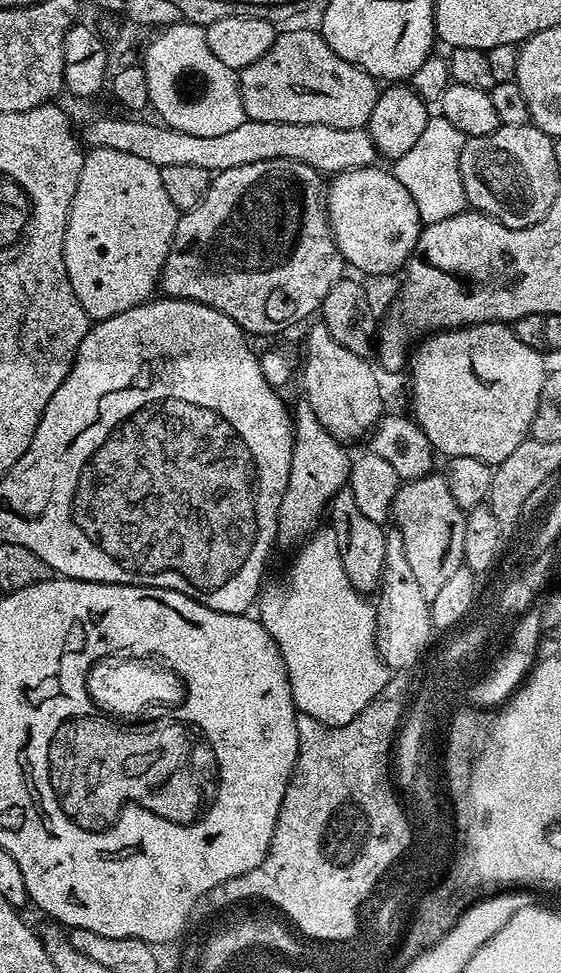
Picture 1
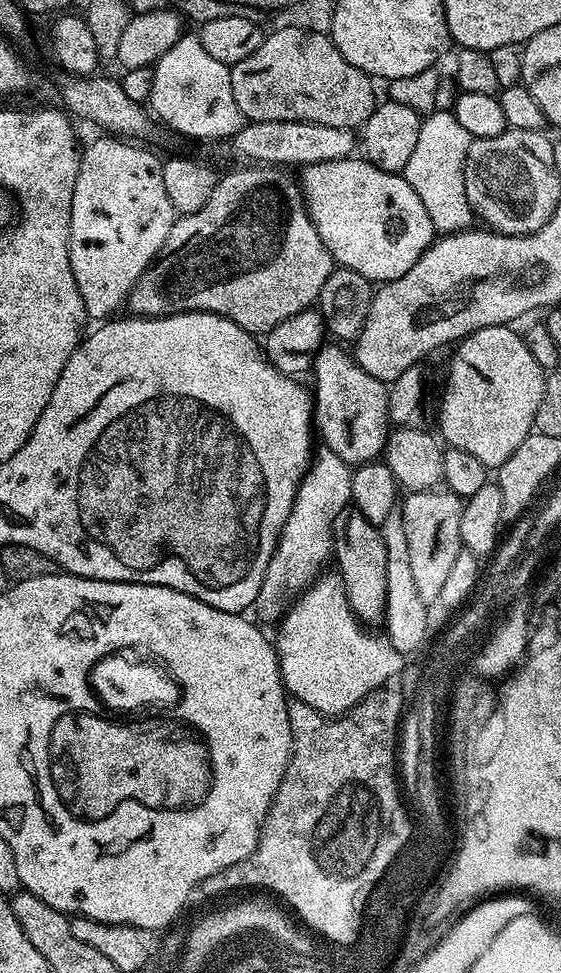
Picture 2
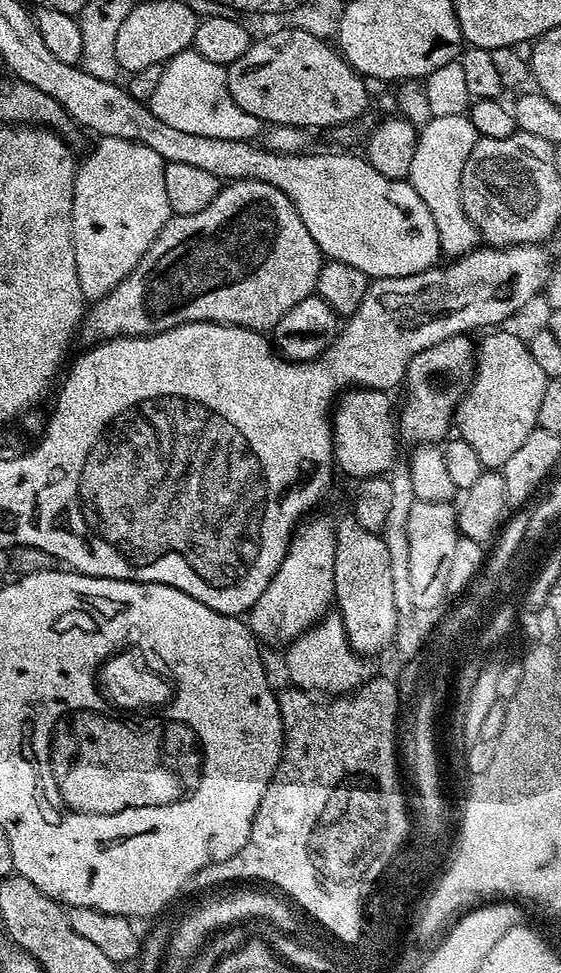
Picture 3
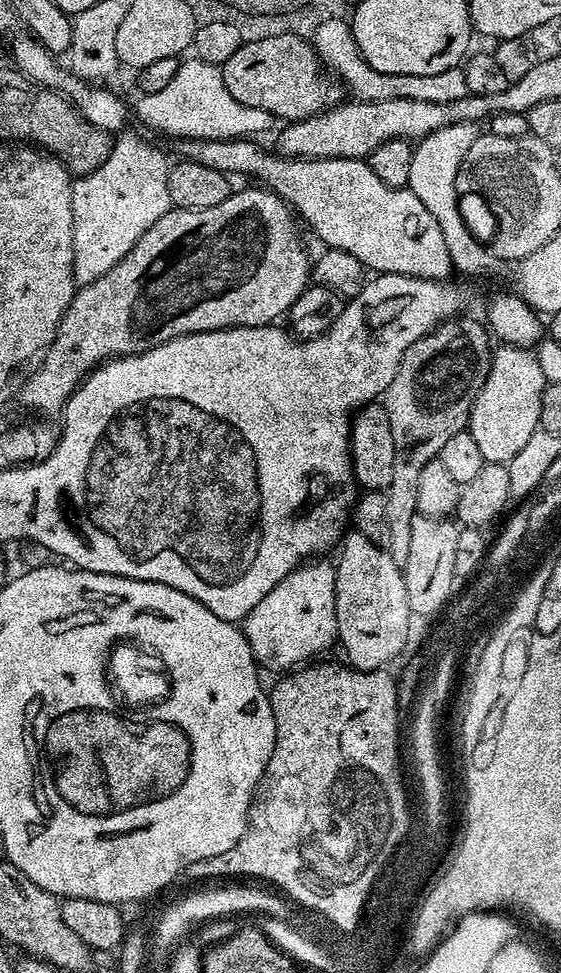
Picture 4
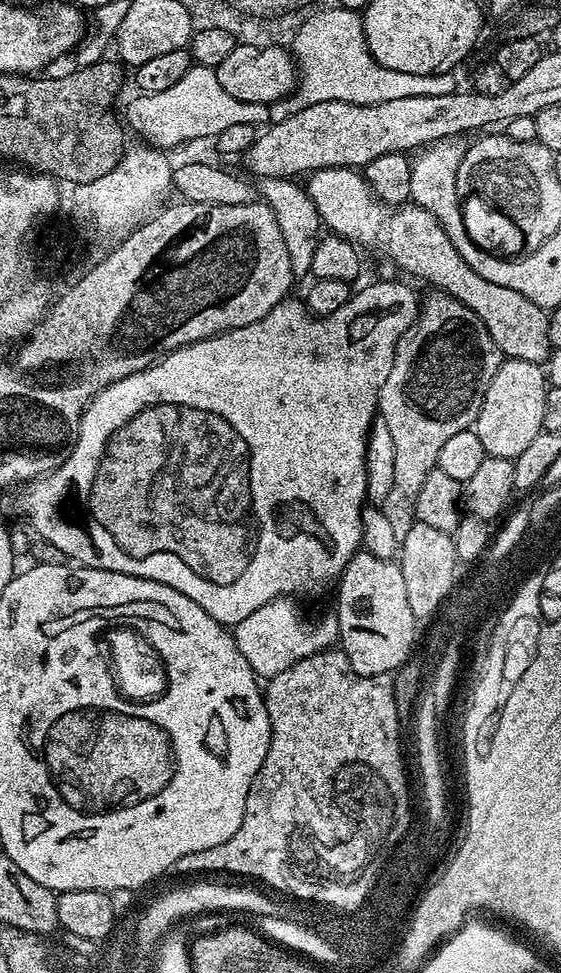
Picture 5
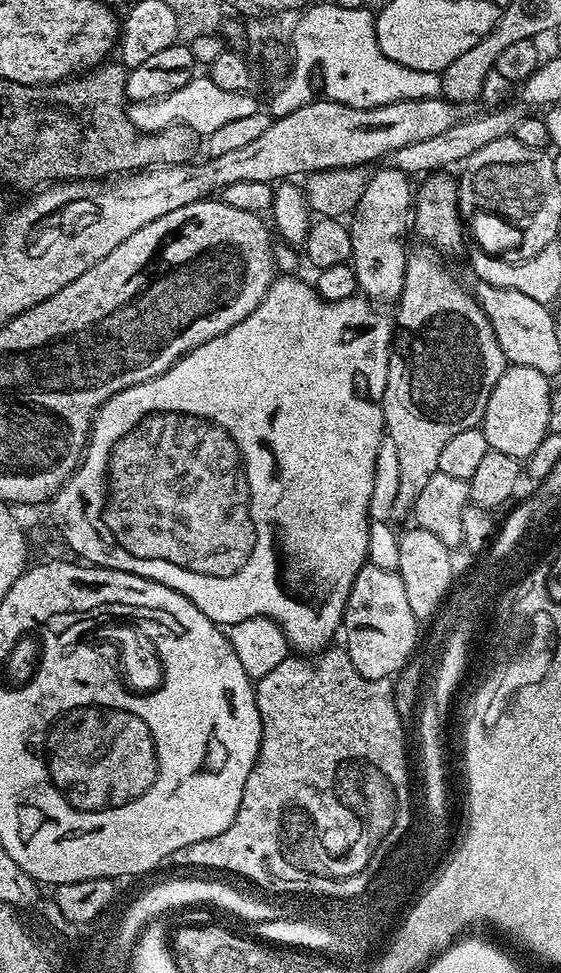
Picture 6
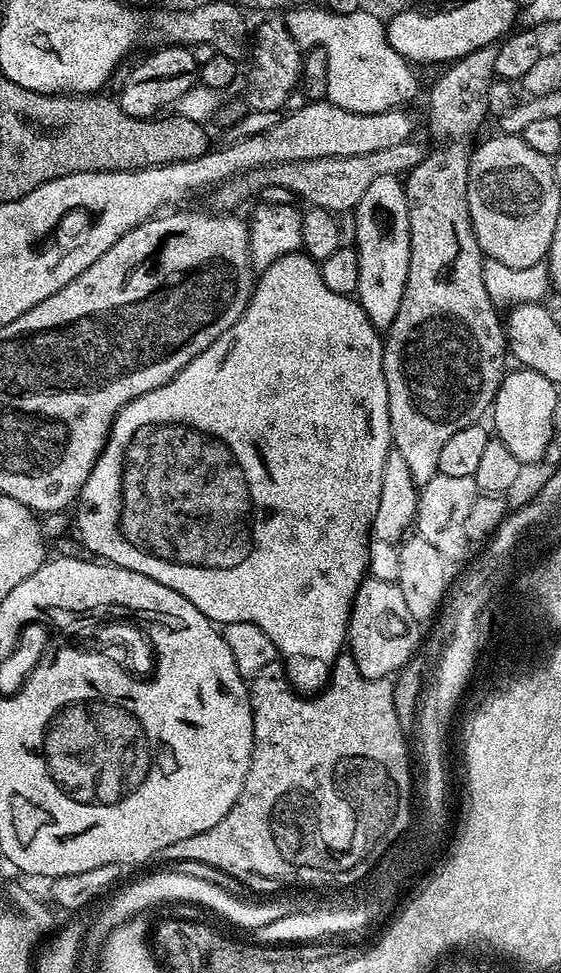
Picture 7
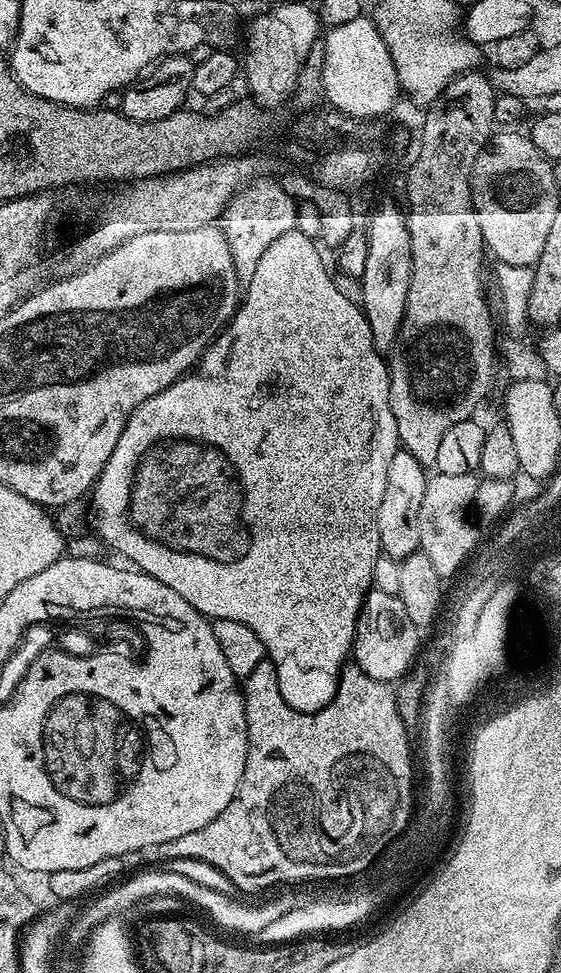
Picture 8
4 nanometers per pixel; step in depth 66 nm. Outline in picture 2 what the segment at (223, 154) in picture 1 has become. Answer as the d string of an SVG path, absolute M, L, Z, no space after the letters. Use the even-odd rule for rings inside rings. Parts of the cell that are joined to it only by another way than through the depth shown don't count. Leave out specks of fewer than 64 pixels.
M254 120L245 123L238 134L230 137L232 152L240 162L251 162L256 166L303 166L318 162L334 162L346 160L357 151L358 136L351 128L335 128L322 126L318 122L298 122L283 120L282 122L262 122Z

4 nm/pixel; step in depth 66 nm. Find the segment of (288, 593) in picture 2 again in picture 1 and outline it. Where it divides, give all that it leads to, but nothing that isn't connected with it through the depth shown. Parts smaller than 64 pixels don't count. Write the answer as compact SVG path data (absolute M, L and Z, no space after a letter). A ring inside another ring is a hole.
M300 398L291 409L292 418L292 461L288 474L286 494L280 503L281 521L287 522L288 534L294 538L303 537L317 527L325 515L334 494L349 483L352 460L341 441L335 440L318 422L308 401ZM316 524L316 525L315 525ZM304 532L304 533L303 533Z

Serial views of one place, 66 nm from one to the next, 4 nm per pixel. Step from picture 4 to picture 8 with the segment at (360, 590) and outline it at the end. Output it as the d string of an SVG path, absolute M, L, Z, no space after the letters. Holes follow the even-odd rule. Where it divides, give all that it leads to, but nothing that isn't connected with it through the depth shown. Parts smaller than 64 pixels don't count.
M372 590L364 597L364 605L358 614L350 656L370 678L384 683L396 682L421 651L420 636L421 629L410 622L410 614L406 614L406 606L402 606L399 595Z

